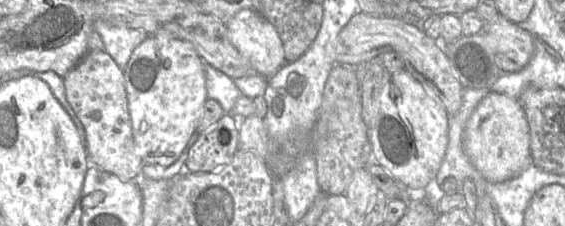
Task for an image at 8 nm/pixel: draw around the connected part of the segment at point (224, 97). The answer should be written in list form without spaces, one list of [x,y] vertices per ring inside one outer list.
[[[204,63],[207,98],[219,103],[224,113],[232,113],[241,93],[233,79],[209,64]]]

